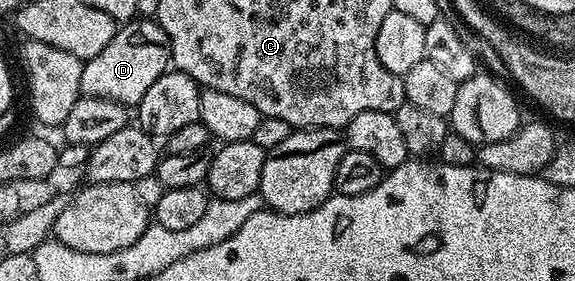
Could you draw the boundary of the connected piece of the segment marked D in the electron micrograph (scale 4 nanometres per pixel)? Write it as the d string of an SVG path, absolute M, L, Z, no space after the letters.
M153 19L126 21L118 28L115 39L111 39L95 59L84 62L81 92L87 97L111 99L126 107L136 107L143 95L147 95L151 83L155 83L170 65L171 47L167 31L163 31L161 25Z

